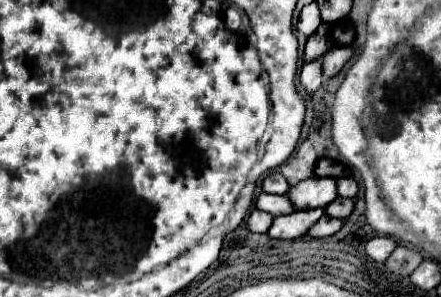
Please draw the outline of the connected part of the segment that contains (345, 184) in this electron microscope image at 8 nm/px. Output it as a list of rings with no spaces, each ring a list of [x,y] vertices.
[[[338,178],[336,186],[338,186],[340,198],[354,198],[356,192],[358,192],[358,184],[352,178]]]

